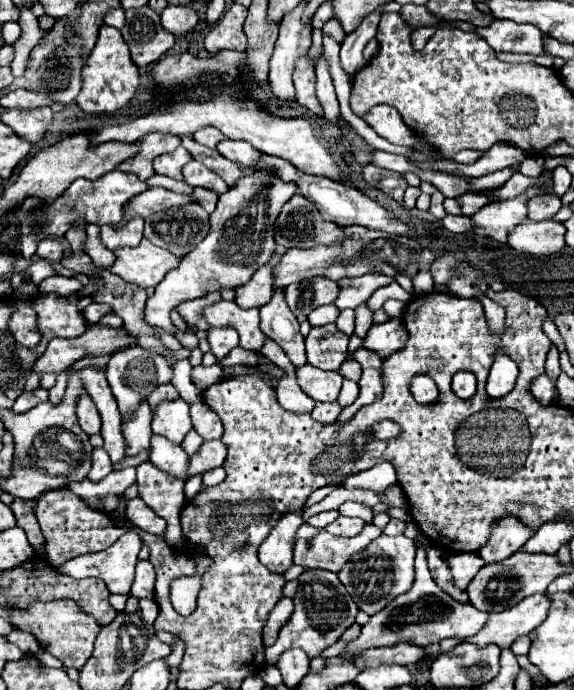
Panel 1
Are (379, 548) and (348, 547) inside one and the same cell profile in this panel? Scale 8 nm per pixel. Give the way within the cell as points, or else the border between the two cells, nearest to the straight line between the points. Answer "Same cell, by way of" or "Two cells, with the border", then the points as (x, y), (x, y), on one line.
Two cells, with the border (338, 574), (338, 571), (341, 571), (342, 567), (357, 552), (366, 549), (383, 532)

